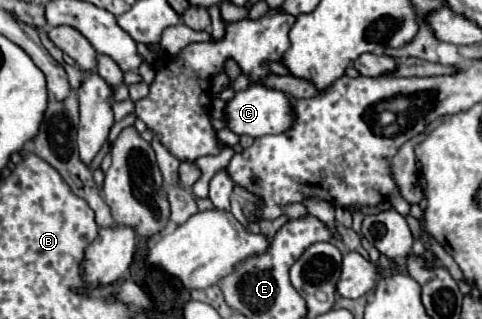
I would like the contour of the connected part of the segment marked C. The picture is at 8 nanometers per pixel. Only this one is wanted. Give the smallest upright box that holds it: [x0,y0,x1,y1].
[225,85,293,137]

